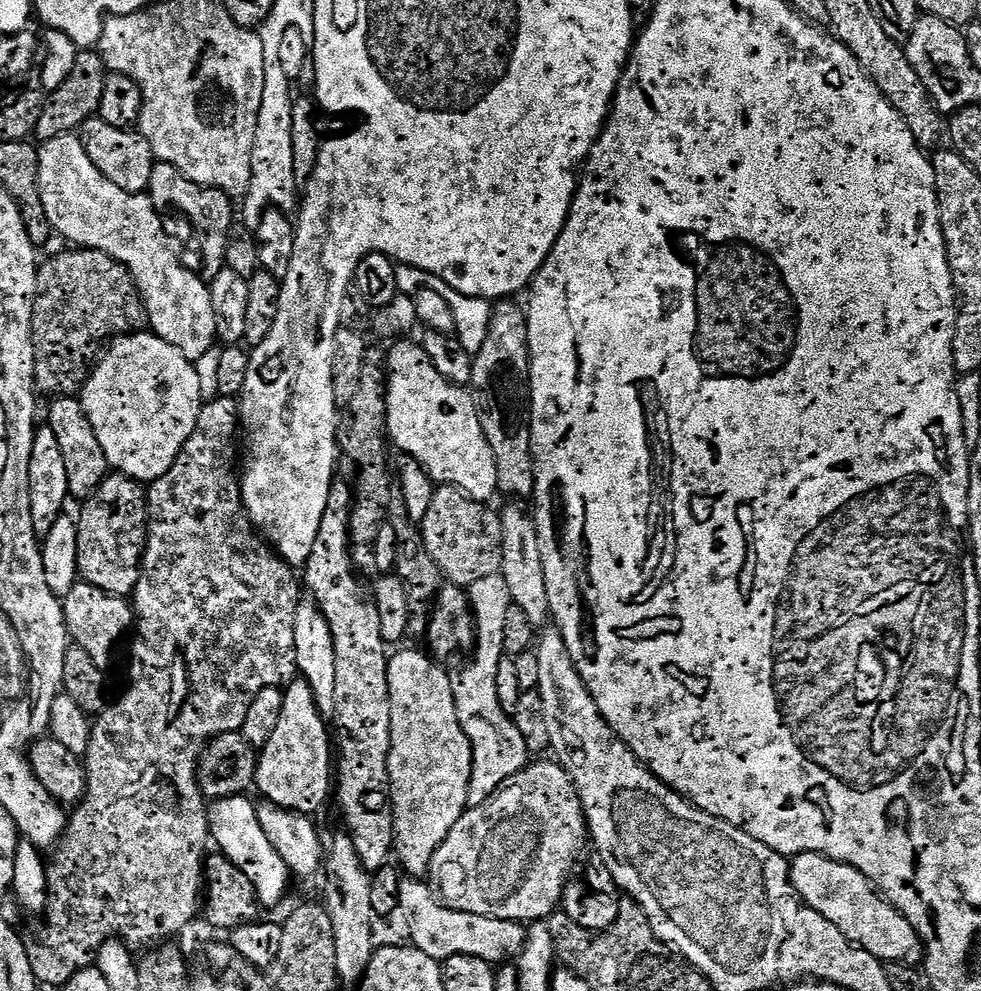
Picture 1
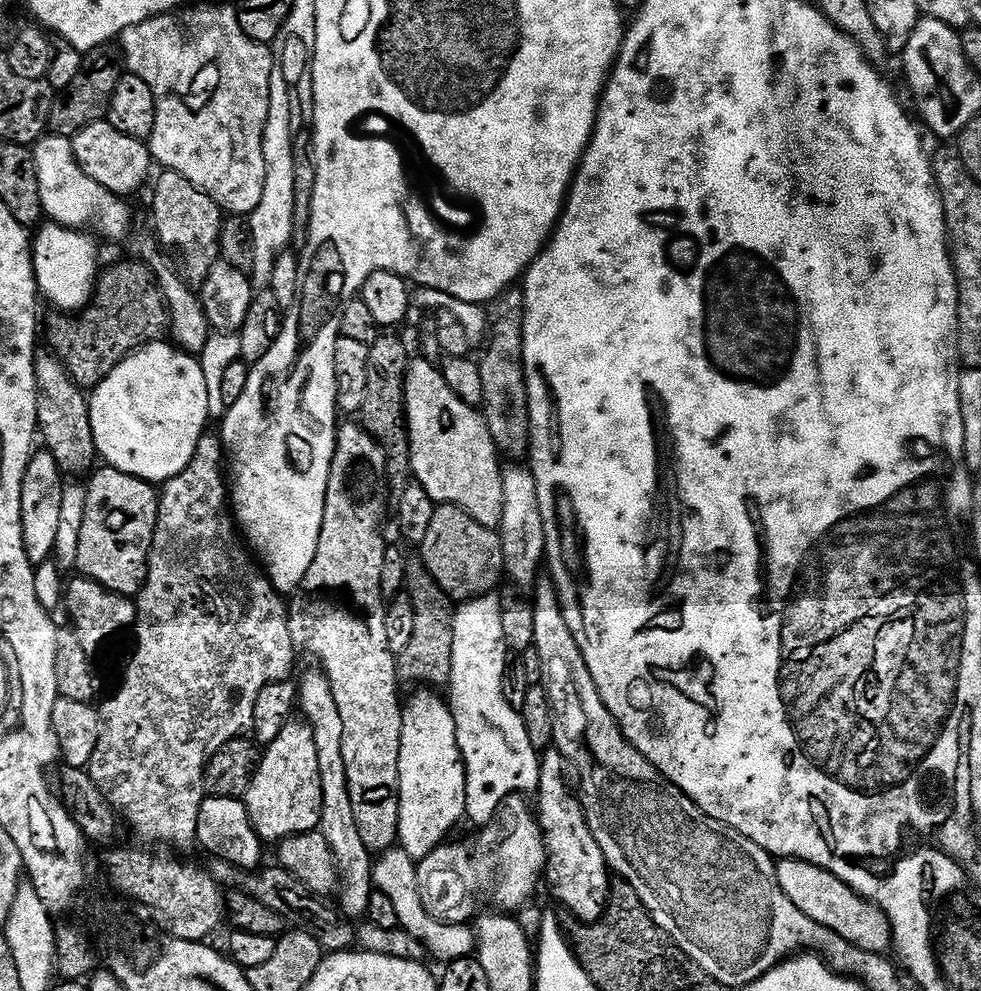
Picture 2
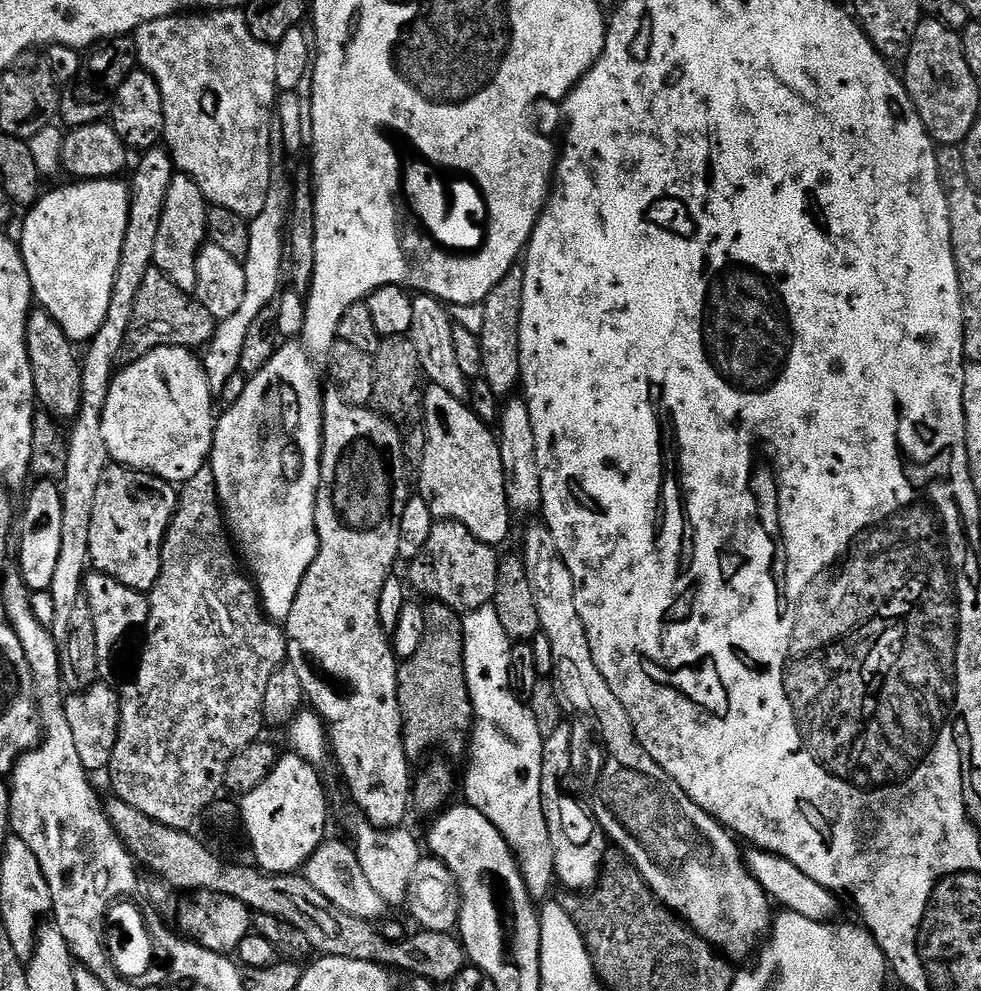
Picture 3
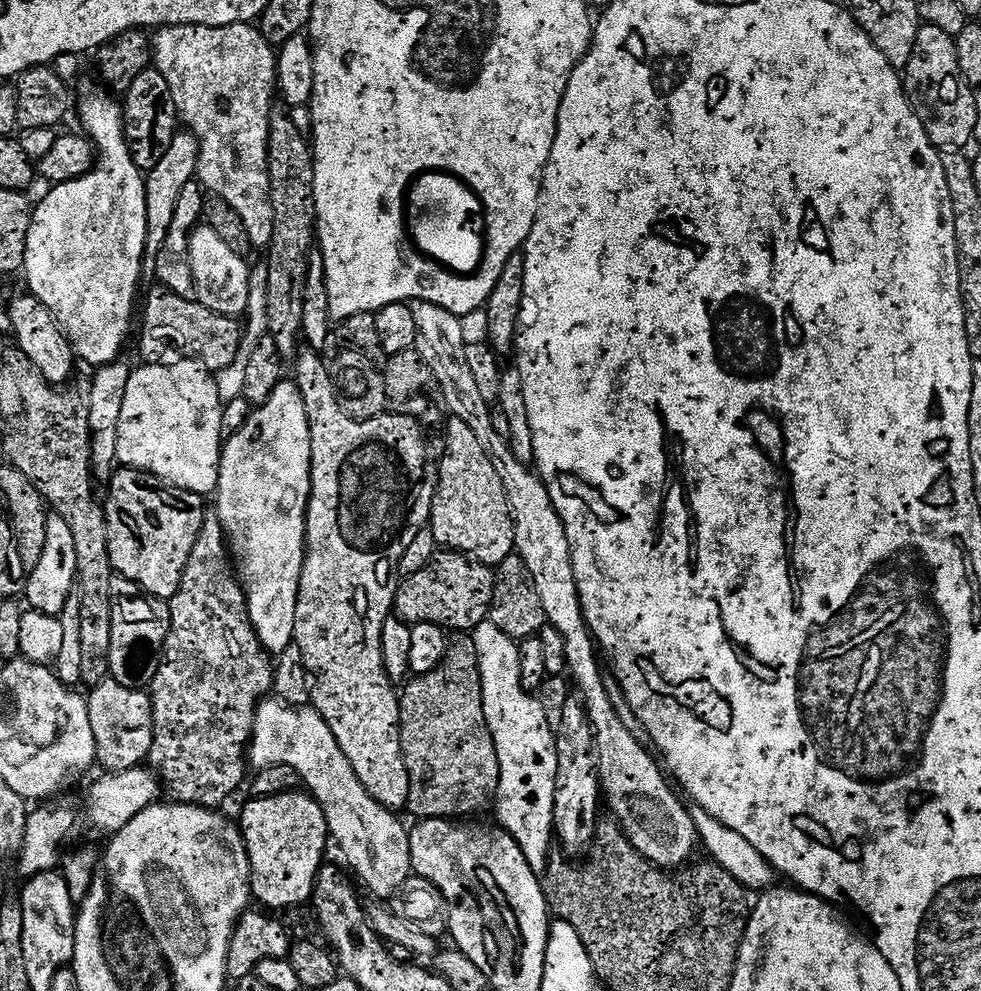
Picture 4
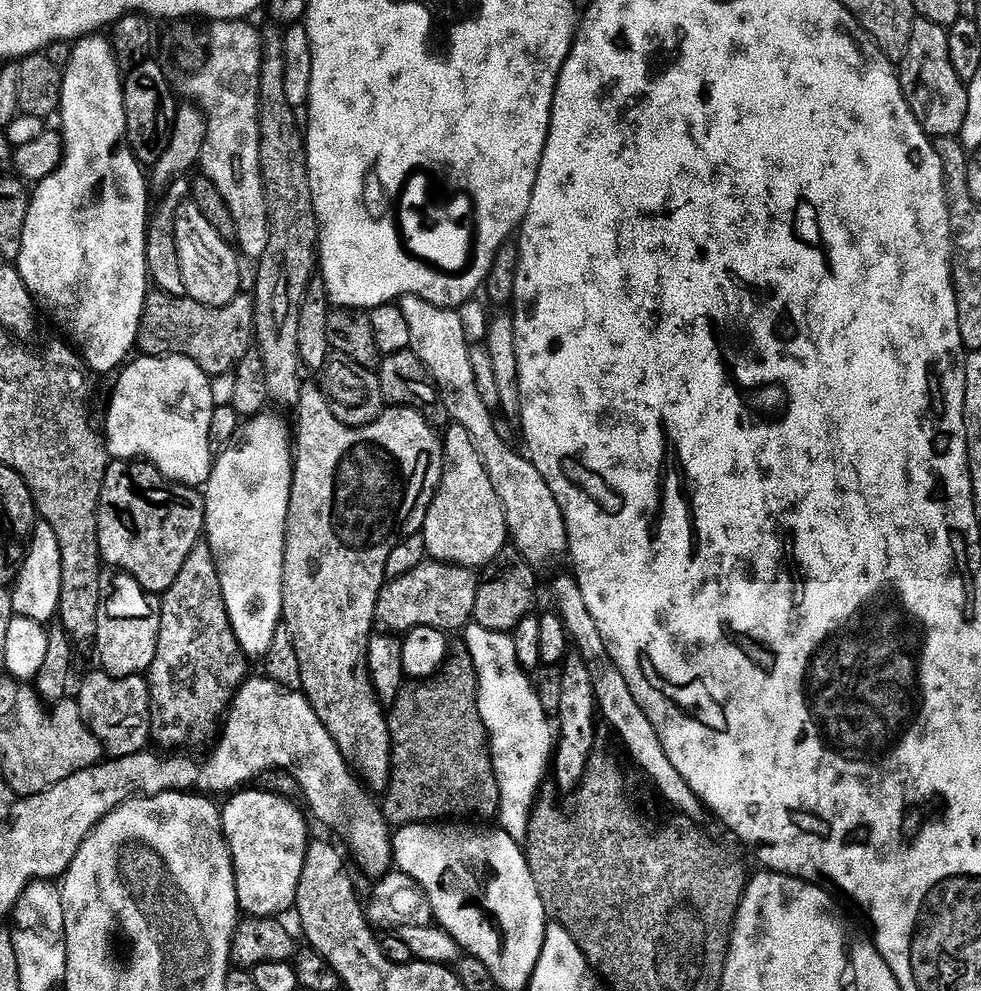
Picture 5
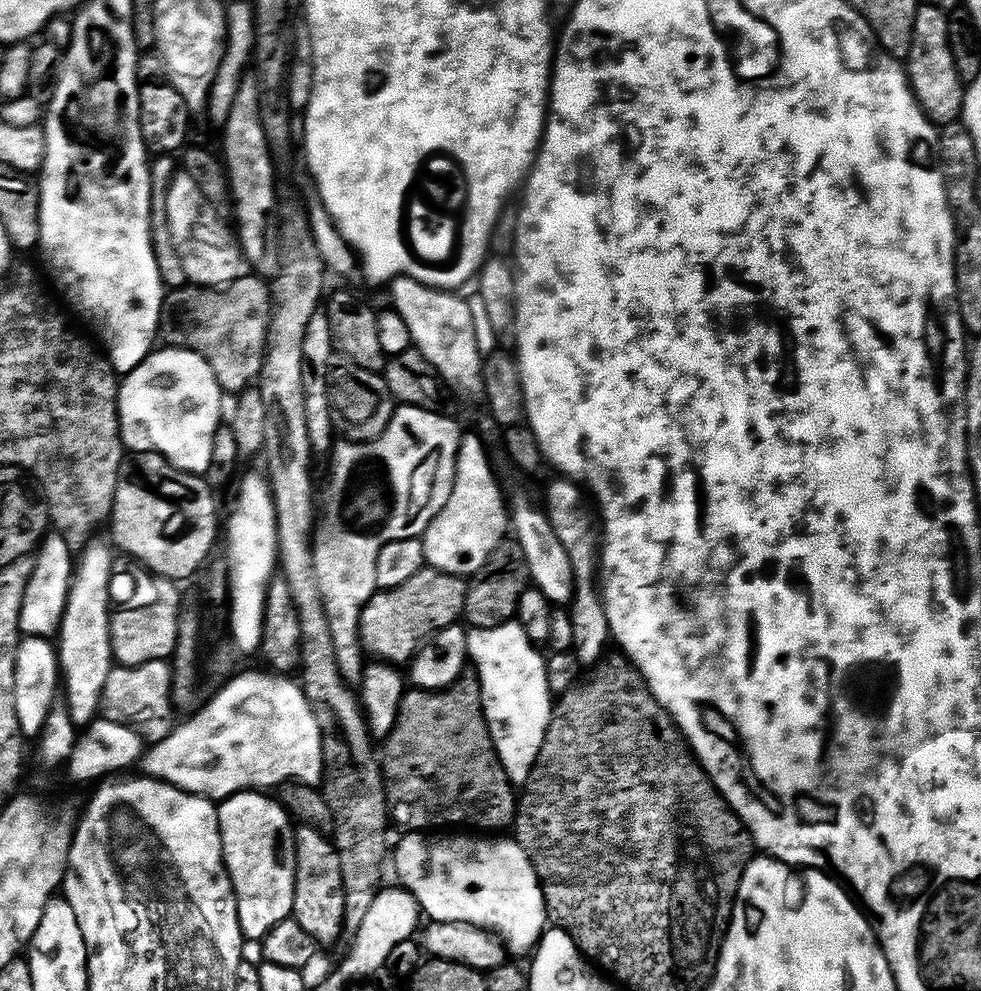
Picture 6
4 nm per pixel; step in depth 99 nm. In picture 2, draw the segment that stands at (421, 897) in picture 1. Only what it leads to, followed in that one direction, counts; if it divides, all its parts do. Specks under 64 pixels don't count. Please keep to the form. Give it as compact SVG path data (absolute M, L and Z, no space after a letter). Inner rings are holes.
M394 846L383 853L373 865L373 885L377 891L384 893L392 900L398 918L400 918L402 929L423 942L430 956L433 955L444 960L443 963L446 964L471 957L478 944L475 931L469 925L446 924L431 916L421 900L417 876L418 868L417 861L414 861L403 848Z

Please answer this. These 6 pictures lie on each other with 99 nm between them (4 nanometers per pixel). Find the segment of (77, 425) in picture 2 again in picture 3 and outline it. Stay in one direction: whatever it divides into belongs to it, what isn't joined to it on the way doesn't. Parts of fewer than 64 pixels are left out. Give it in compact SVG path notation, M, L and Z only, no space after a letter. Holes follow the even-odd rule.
M36 310L29 315L26 326L26 346L30 354L30 362L34 370L34 386L37 401L47 415L60 422L72 422L79 413L82 402L81 357L74 349L73 341L54 322L54 318L43 310Z

